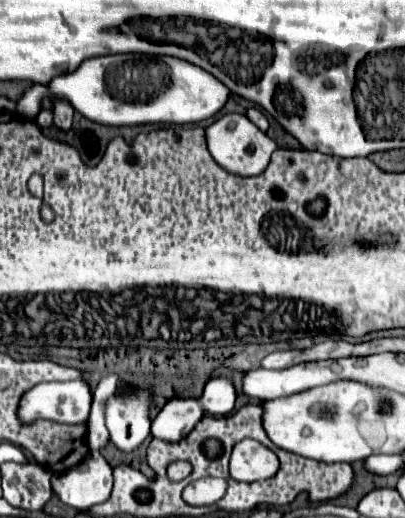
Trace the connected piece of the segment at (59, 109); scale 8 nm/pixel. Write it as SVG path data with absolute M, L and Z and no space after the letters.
M55 102L55 126L63 132L67 132L71 128L71 118L73 118L73 108L69 108L69 104L65 102Z

